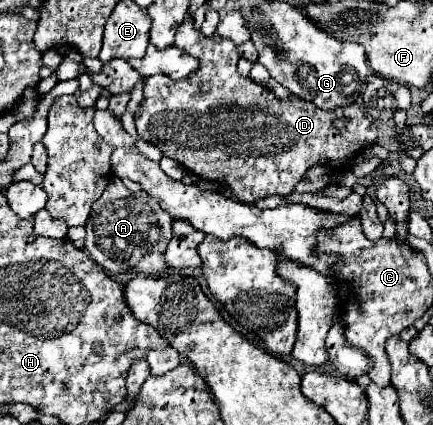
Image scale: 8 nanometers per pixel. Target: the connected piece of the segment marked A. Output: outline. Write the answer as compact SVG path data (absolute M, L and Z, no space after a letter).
M113 178L101 198L93 204L89 224L85 224L85 250L113 278L131 276L165 276L169 270L165 262L165 248L171 240L171 218L161 212L157 200L147 192L129 192L119 178Z

